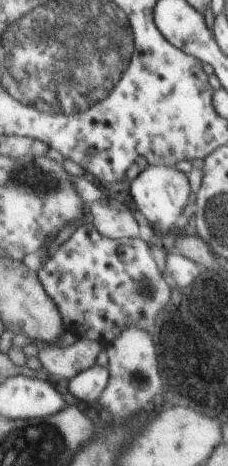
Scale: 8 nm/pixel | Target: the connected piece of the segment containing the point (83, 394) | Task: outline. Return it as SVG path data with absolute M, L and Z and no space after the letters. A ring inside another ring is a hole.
M96 365L75 375L69 381L67 389L76 399L81 399L86 403L94 403L105 392L110 378L111 373L108 366Z

